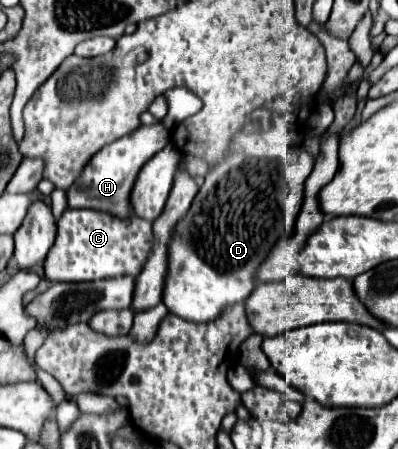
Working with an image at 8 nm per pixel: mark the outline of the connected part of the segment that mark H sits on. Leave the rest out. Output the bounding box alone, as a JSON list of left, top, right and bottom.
[66,124,170,218]

